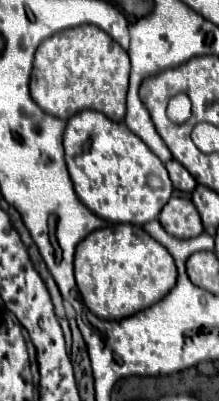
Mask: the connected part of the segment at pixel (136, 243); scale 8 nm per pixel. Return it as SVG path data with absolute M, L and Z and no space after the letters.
M110 224L106 228L94 230L78 244L74 254L74 276L82 300L92 314L104 320L120 320L162 300L176 284L176 266L168 250L162 244L158 244L148 232L144 232L142 226Z

